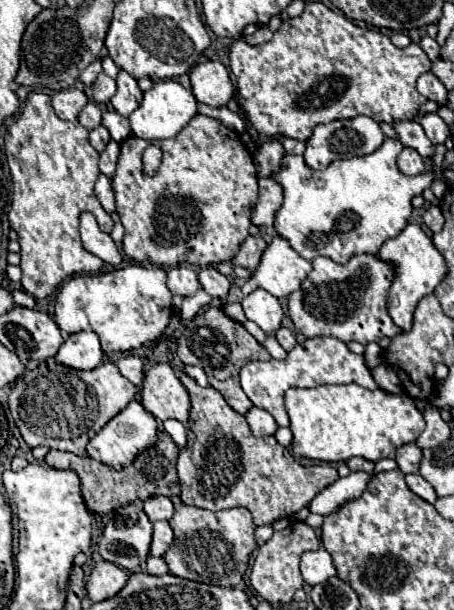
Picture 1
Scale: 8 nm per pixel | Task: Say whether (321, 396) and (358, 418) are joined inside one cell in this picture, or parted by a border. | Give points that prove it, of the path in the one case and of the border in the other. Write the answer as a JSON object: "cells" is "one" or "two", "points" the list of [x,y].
{"cells":"one","points":[[350,410]]}

